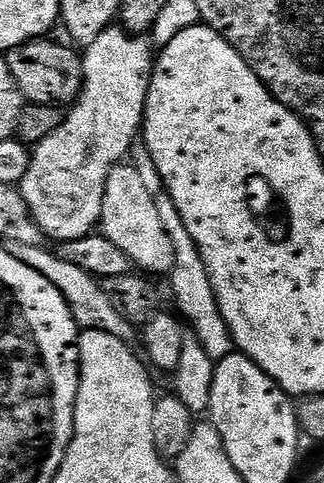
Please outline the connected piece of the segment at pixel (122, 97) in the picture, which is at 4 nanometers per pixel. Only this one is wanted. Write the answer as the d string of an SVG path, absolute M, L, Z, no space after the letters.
M112 24L104 32L100 32L100 36L96 36L96 40L90 46L85 47L82 54L82 91L78 94L76 101L69 107L68 113L63 117L60 128L56 128L56 132L52 132L52 136L48 136L48 140L44 140L39 146L33 147L30 156L30 168L23 176L20 183L20 189L24 200L28 204L28 208L32 212L32 216L36 220L36 224L42 229L43 235L47 239L52 238L55 243L64 241L80 240L95 233L96 227L102 221L102 213L104 212L104 198L106 192L106 181L108 176L129 155L130 148L139 137L142 117L146 111L146 97L148 96L148 88L150 87L149 77L154 69L156 61L156 50L145 37L137 34L131 34L130 31L122 29L121 25Z

